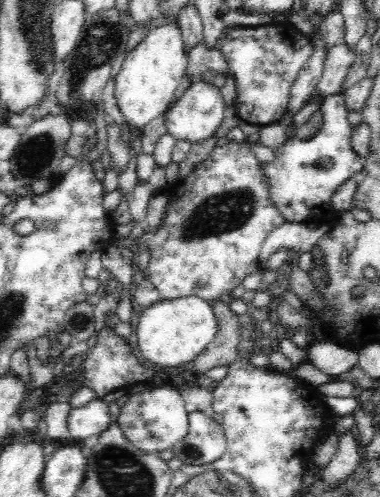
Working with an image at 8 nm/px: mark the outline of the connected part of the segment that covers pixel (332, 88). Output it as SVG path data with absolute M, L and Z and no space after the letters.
M345 42L334 46L328 52L323 75L314 89L313 96L335 95L340 90L340 84L344 82L354 62L356 62L356 48L350 49Z

